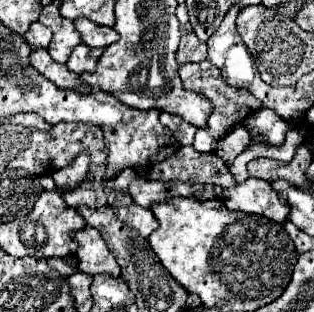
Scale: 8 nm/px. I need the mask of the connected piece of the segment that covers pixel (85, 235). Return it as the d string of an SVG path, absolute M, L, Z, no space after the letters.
M85 226L81 230L75 230L71 234L71 238L79 244L75 258L77 258L77 266L81 272L91 274L91 276L95 276L95 274L119 276L121 268L119 268L115 256L109 252L99 230Z

